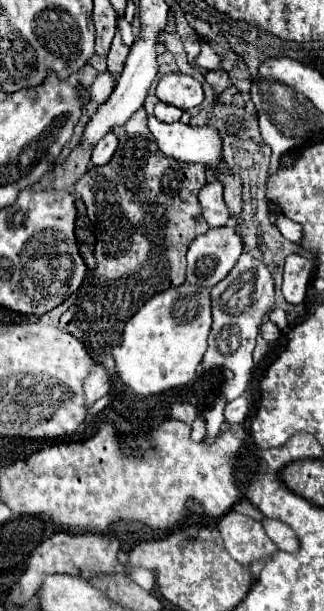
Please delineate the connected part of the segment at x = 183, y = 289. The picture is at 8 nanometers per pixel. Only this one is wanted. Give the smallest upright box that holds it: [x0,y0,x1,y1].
[114,283,212,395]

